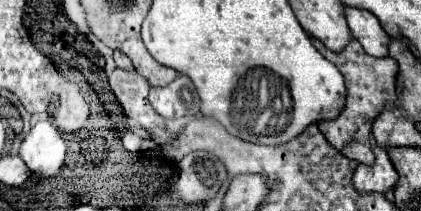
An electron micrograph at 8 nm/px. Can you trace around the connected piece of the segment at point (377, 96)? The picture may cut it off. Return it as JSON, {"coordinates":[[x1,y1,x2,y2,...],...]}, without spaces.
{"coordinates":[[312,37,312,43,316,45,316,49,328,57,334,65,338,65,340,73,346,79,346,89,348,89,348,97,346,97,346,107,340,113,340,117,336,121,324,121,318,123,320,133,326,137,326,141,344,157,354,159,358,163,364,165,372,165,374,163,374,153,372,153,372,123,376,121,376,117,380,115,380,111,384,109,386,103,396,101,396,75,398,75,398,65,392,57,384,57,384,59,376,59,370,57,362,45,354,39,342,53,332,53,328,51,318,39]]}

